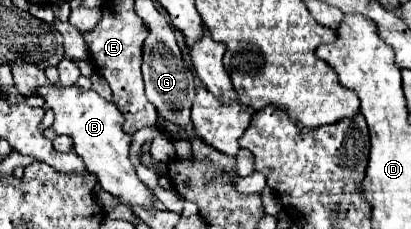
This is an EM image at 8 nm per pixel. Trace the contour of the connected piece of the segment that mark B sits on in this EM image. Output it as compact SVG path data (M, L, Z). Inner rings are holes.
M49 83L37 87L37 95L45 99L47 105L51 105L51 111L55 115L55 121L51 125L51 131L57 135L69 135L75 143L75 151L79 157L83 157L87 171L95 173L99 179L99 185L119 197L125 205L153 205L153 193L139 181L135 167L129 163L129 143L131 135L123 133L123 113L117 109L113 101L103 99L93 89L79 89L77 85L63 87L59 83Z

